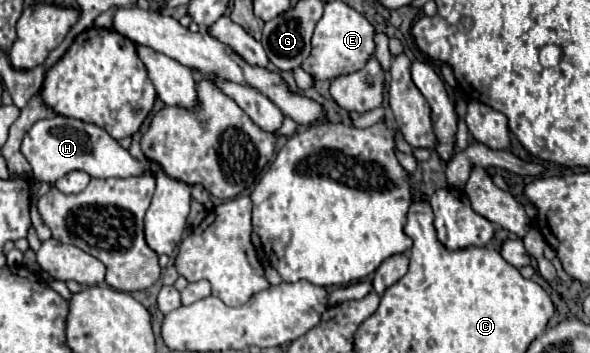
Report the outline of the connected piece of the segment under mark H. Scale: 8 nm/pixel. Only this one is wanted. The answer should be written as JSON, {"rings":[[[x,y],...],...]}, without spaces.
{"rings":[[[66,116],[38,120],[26,132],[20,150],[30,162],[34,178],[40,182],[56,182],[72,170],[82,170],[92,178],[128,178],[148,172],[148,164],[132,158],[104,128]]]}

